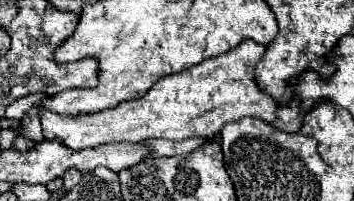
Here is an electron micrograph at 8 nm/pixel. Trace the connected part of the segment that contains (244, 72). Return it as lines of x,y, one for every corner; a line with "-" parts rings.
245,41
233,51
219,57
205,59
197,67
189,67
177,75
159,79
143,97
135,101
119,103
115,109
107,109
95,115
55,115
47,109
41,111
41,125
45,139
57,139
71,149
99,147
107,143
141,143
145,139
171,139
185,141
189,137
215,137
221,127
241,117
257,117
267,123
275,121
277,103
263,95
253,79
255,65
261,61
265,47

